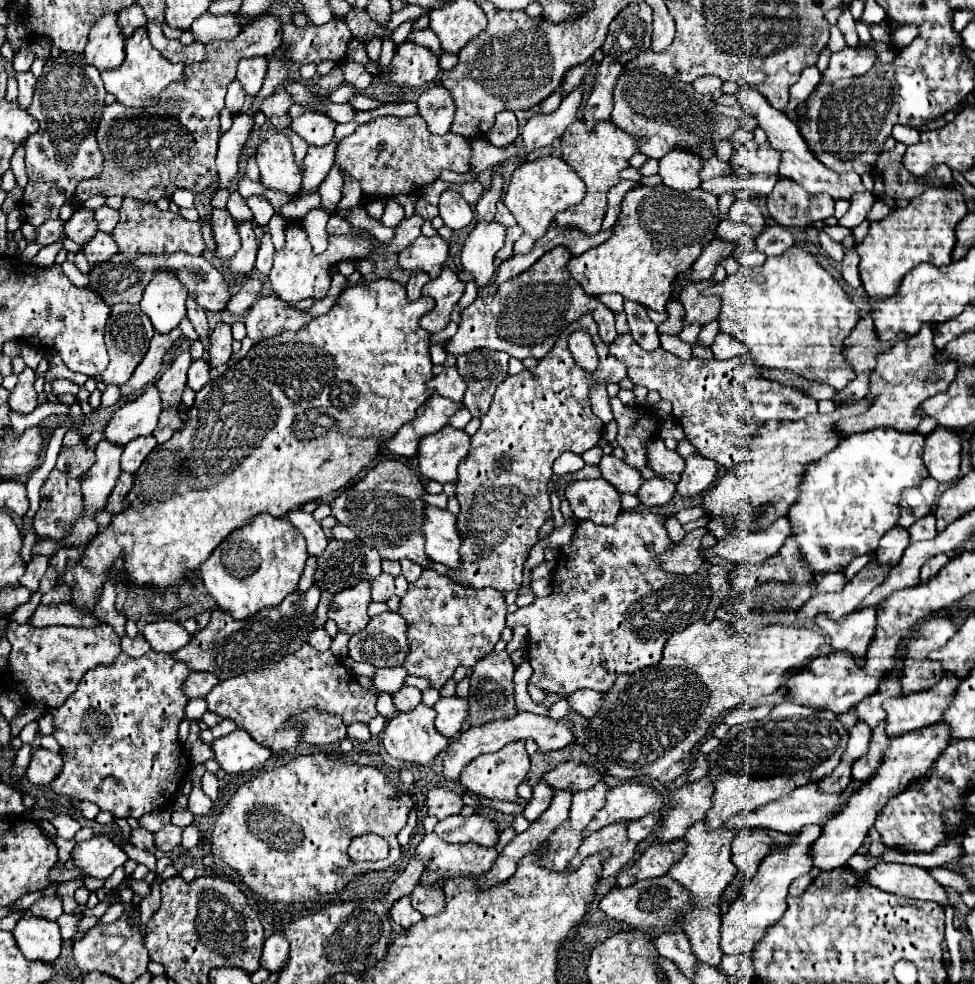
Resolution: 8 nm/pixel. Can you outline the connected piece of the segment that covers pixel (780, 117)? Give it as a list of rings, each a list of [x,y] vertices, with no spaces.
[[[739,88],[739,102],[749,106],[753,112],[755,112],[755,118],[757,118],[757,124],[759,128],[765,130],[767,134],[767,140],[773,148],[781,150],[781,166],[779,166],[779,172],[781,176],[789,176],[793,178],[795,182],[799,182],[807,192],[811,194],[817,194],[817,192],[827,192],[831,194],[835,200],[849,200],[855,192],[865,192],[865,186],[861,182],[861,176],[857,172],[849,171],[843,174],[838,174],[829,170],[827,166],[823,166],[821,160],[817,160],[817,156],[809,150],[809,144],[807,140],[801,136],[799,132],[799,126],[785,114],[785,112],[779,112],[775,110],[767,98],[763,94],[759,94],[757,90],[753,88]]]

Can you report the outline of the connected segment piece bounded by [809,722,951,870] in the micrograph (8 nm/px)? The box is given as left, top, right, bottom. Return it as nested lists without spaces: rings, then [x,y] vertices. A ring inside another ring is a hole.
[[[935,722],[931,726],[913,730],[911,734],[901,734],[899,738],[891,740],[891,754],[887,754],[887,762],[879,766],[875,776],[849,798],[849,802],[841,808],[841,814],[833,816],[825,826],[823,834],[813,842],[809,856],[813,860],[813,868],[817,870],[833,870],[845,866],[847,860],[861,848],[863,838],[867,836],[869,828],[873,826],[877,814],[883,810],[887,800],[899,792],[903,792],[911,782],[927,774],[927,770],[937,762],[943,750],[951,744],[951,728],[947,722]]]

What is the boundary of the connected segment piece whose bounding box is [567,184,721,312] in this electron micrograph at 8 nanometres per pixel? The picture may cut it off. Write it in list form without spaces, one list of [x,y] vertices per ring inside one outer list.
[[[663,184],[635,186],[621,202],[615,234],[607,242],[571,258],[567,268],[591,296],[617,292],[625,300],[635,300],[655,312],[665,312],[665,304],[671,298],[671,284],[677,274],[691,268],[703,248],[715,238],[719,222],[719,204],[713,192],[703,188],[681,192]]]

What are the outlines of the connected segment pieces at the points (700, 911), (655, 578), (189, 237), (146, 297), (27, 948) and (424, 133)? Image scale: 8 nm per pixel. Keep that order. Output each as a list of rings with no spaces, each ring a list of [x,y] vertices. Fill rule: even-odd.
[[[695,822],[685,834],[685,840],[689,842],[685,856],[681,858],[681,862],[675,862],[669,872],[669,876],[679,884],[683,884],[693,898],[693,910],[687,912],[681,920],[681,926],[689,936],[691,948],[695,950],[695,956],[701,962],[713,968],[721,966],[721,956],[723,956],[723,952],[719,950],[719,928],[721,928],[719,900],[723,890],[733,882],[737,874],[735,864],[731,862],[731,842],[735,840],[735,836],[737,832],[729,830],[727,826],[721,826],[717,830],[707,830],[705,822]]]
[[[621,510],[617,522],[611,526],[601,526],[591,520],[581,522],[573,542],[559,550],[553,592],[507,614],[507,626],[525,624],[529,628],[527,658],[533,674],[527,684],[549,694],[573,694],[581,688],[607,692],[617,676],[655,666],[663,658],[667,638],[703,618],[711,602],[711,586],[705,568],[701,568],[699,574],[671,574],[661,568],[661,556],[671,548],[675,548],[675,542],[665,530],[665,518],[653,512]]]
[[[123,198],[123,204],[119,208],[121,220],[111,232],[113,240],[117,242],[121,252],[127,254],[161,254],[161,252],[189,252],[189,254],[201,254],[205,250],[203,238],[199,234],[199,222],[185,220],[181,214],[173,212],[161,212],[155,202],[141,202],[137,198]]]
[[[157,270],[143,292],[141,310],[151,318],[159,334],[169,334],[187,314],[185,300],[187,288],[167,270]]]
[[[23,916],[17,922],[13,936],[27,960],[53,962],[59,956],[63,944],[61,928],[57,922],[33,916]]]
[[[417,114],[411,118],[381,116],[361,124],[353,134],[345,136],[337,150],[335,162],[341,166],[343,176],[361,182],[363,194],[371,200],[387,200],[397,194],[411,194],[439,178],[441,170],[469,172],[471,170],[471,140],[455,132],[443,136],[431,134],[427,122]]]

